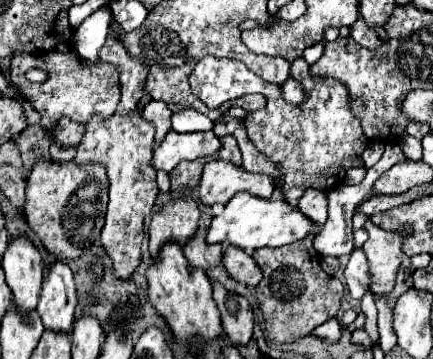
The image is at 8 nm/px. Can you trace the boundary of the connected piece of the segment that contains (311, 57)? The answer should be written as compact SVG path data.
M320 41L319 43L316 43L315 45L305 49L303 52L303 58L310 64L314 64L316 61L319 60L319 58L323 54L325 46L325 41Z

